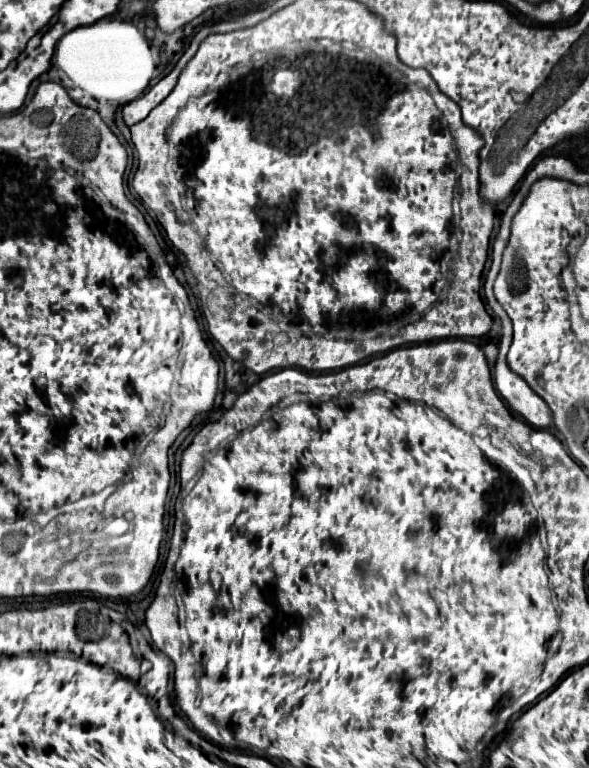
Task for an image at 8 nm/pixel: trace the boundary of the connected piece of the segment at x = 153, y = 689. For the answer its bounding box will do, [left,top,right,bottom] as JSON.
[143,646,171,700]

